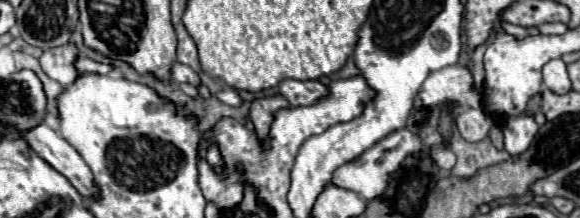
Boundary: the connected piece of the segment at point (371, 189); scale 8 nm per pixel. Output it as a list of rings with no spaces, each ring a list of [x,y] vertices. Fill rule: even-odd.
[[[407,128],[397,130],[389,136],[385,136],[383,140],[379,140],[373,148],[365,150],[357,160],[351,160],[351,162],[343,164],[341,168],[337,168],[331,182],[341,188],[349,188],[349,190],[357,192],[365,200],[373,200],[373,196],[381,196],[381,192],[385,190],[385,184],[389,184],[389,176],[393,176],[393,172],[397,172],[397,168],[401,166],[401,160],[411,152],[419,152],[421,148],[423,148],[423,142],[421,142],[419,134],[415,134]]]

